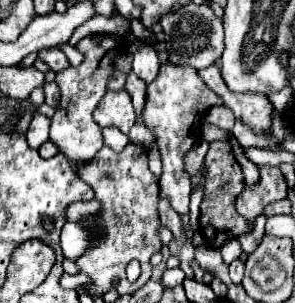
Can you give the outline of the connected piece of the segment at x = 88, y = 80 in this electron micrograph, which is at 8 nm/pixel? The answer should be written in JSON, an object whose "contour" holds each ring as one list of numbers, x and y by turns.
{"contour":[[94,34,84,36,76,50,84,54,84,62,76,68,66,68,56,74,56,84,60,88,60,106,52,116,50,140,60,148,60,152,74,164,84,164,96,156,96,152,104,146,102,128,94,122,92,112,96,104,108,90,108,78,114,74,114,60,126,48,126,40,118,34]]}

